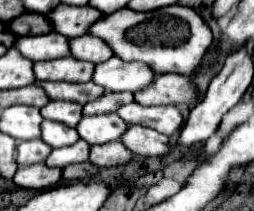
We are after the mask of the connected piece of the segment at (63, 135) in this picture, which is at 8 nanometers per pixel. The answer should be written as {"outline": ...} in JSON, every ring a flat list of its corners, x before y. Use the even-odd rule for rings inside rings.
{"outline":[[42,121,42,141,48,143,50,147,66,147,78,141,76,129,70,129,66,125,58,125,58,121]]}

